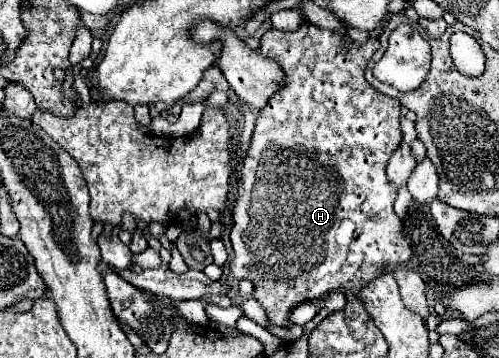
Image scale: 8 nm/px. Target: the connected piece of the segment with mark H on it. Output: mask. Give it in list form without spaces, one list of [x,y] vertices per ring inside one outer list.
[[[301,23],[301,27],[297,31],[277,31],[277,29],[269,29],[263,37],[261,37],[261,47],[259,51],[271,59],[275,59],[281,69],[283,69],[283,83],[281,89],[267,101],[267,105],[259,111],[257,115],[257,125],[251,137],[251,145],[247,151],[247,157],[243,161],[243,169],[239,173],[239,195],[233,207],[233,229],[231,229],[231,243],[233,243],[233,259],[229,263],[231,275],[241,281],[241,279],[249,279],[253,283],[253,297],[265,307],[267,317],[273,325],[277,327],[289,327],[289,309],[297,307],[299,303],[305,301],[315,301],[319,297],[323,297],[325,293],[337,291],[341,289],[347,295],[347,301],[351,305],[359,305],[361,303],[361,289],[377,279],[385,269],[389,267],[397,267],[401,263],[405,263],[411,257],[411,247],[407,241],[403,241],[403,223],[399,221],[399,217],[393,213],[393,201],[397,197],[397,189],[389,185],[389,179],[385,175],[385,167],[389,157],[393,155],[393,151],[401,145],[401,127],[399,127],[399,109],[401,109],[401,101],[399,99],[391,99],[385,97],[383,93],[379,93],[377,89],[373,89],[367,81],[365,81],[365,69],[369,59],[373,57],[373,53],[379,49],[379,41],[377,39],[369,39],[365,45],[353,45],[347,53],[343,51],[343,35],[327,31],[327,29],[319,29],[311,23]]]

